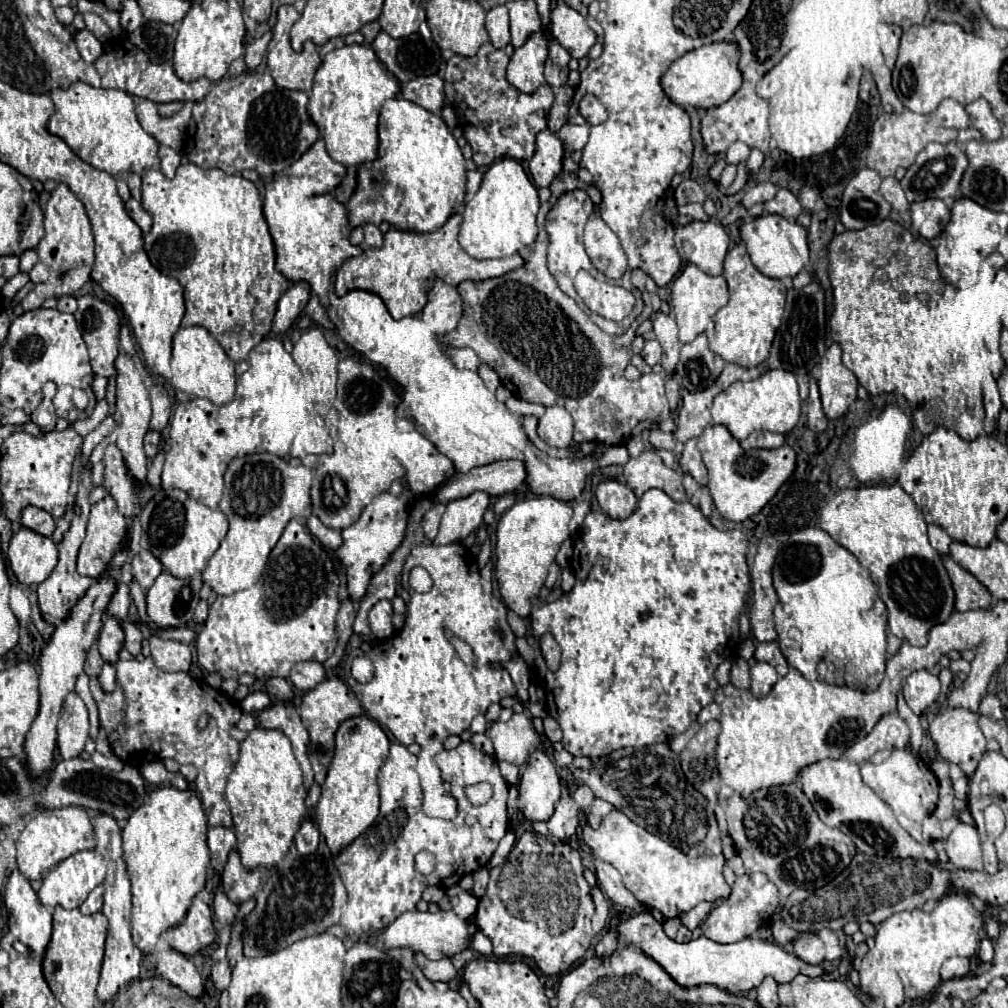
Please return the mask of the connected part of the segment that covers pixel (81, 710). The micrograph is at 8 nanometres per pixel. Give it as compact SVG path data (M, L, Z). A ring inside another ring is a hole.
M67 695L57 727L57 747L63 759L77 757L89 737L87 707L79 695Z

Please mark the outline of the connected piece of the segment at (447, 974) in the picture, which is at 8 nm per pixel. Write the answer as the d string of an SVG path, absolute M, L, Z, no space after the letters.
M417 955L417 961L419 961L423 975L431 981L451 981L455 977L455 967L447 957L439 961L431 961L431 959L421 959Z

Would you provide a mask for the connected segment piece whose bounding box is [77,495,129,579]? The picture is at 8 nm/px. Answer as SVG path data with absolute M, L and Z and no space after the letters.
M107 495L91 507L87 537L77 555L79 575L97 579L119 545L127 539L129 521L117 511L117 503Z

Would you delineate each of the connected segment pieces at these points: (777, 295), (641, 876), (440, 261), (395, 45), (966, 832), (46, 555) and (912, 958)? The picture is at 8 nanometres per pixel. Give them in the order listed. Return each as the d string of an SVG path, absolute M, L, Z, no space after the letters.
M743 243L735 245L725 259L723 277L729 285L729 303L717 311L715 315L715 337L709 343L711 351L721 359L741 365L741 367L757 367L769 357L769 349L775 337L775 331L781 325L787 289L783 281L765 277L759 273L749 261L747 249Z
M601 799L593 801L589 817L581 831L581 839L585 841L585 845L589 845L591 851L583 853L587 869L593 869L595 859L613 865L621 873L623 885L643 905L661 911L667 919L691 911L701 901L715 901L731 893L731 887L725 883L721 875L725 863L723 855L705 855L691 859L671 843L635 825L623 811L615 809L607 801Z
M455 213L447 219L443 227L439 227L433 233L389 229L385 233L383 247L379 249L367 247L361 255L341 265L341 269L337 271L337 295L343 295L349 289L367 289L367 291L379 293L389 313L395 319L401 319L407 315L421 313L421 309L425 307L429 289L433 289L433 281L437 279L443 279L445 283L457 287L465 279L485 281L485 279L501 277L523 265L521 255L503 257L503 259L485 259L485 261L477 261L469 257L457 241L459 225L461 225L461 215Z
M381 31L371 47L401 83L433 75L441 65L439 47L431 39L423 39L419 33L405 39L393 39Z
M963 821L957 823L957 827L951 831L951 835L941 841L949 863L957 869L983 869L981 859L981 839L975 829L975 825L965 825Z
M21 527L9 543L9 565L23 585L39 585L57 565L57 547L51 537Z
M951 895L941 899L931 913L925 913L921 909L901 911L885 919L885 923L879 923L875 947L869 951L869 959L873 959L873 963L885 961L895 967L903 981L905 995L909 999L921 999L939 985L939 969L949 957L976 955L979 933L983 933L984 925L983 915L975 911L965 895Z

